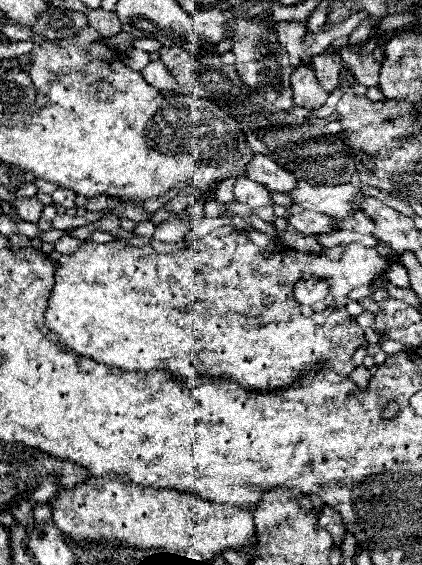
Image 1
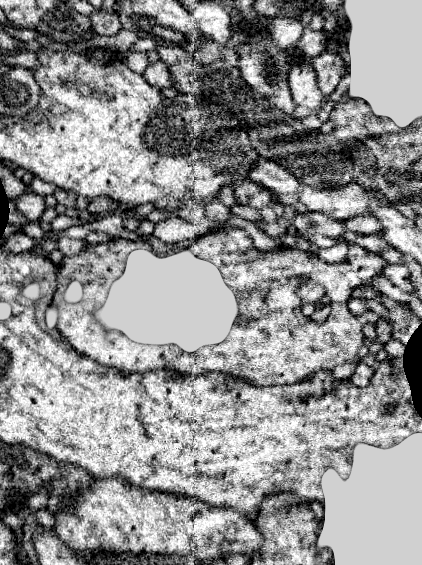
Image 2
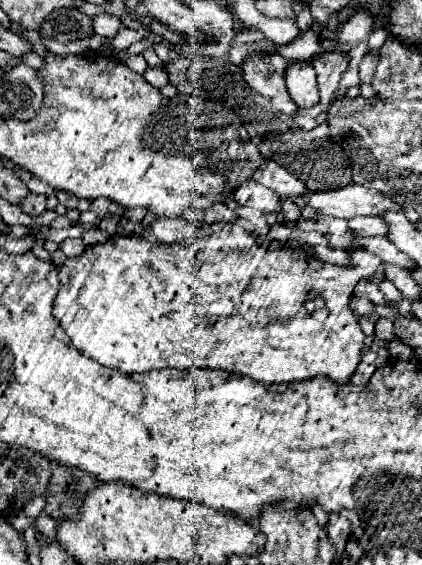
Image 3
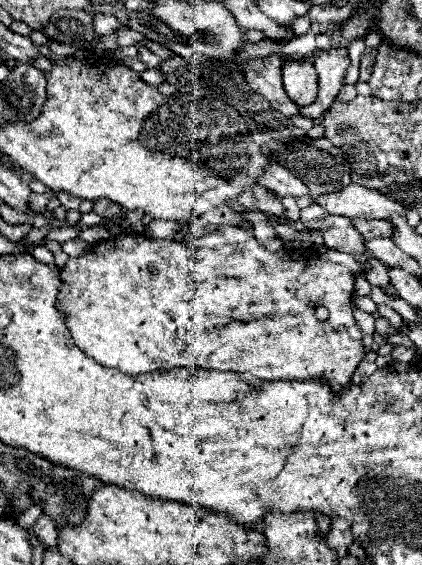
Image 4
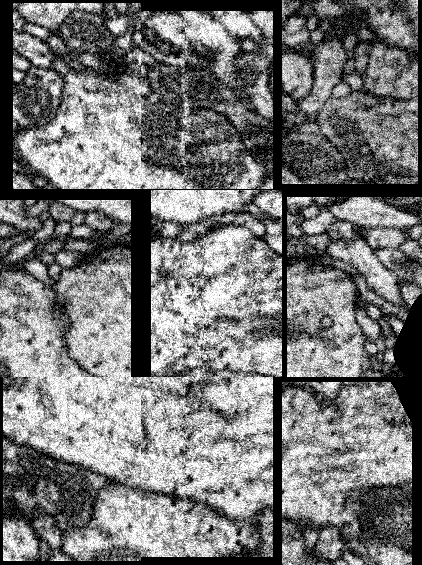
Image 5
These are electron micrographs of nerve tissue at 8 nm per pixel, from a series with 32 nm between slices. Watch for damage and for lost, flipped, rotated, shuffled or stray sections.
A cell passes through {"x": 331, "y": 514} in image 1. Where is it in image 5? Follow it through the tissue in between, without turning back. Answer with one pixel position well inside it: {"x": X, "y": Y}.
{"x": 330, "y": 546}

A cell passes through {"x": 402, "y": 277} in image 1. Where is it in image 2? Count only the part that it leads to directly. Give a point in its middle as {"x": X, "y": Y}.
{"x": 398, "y": 274}

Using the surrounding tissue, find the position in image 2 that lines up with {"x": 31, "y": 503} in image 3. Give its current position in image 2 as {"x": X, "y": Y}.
{"x": 31, "y": 503}

